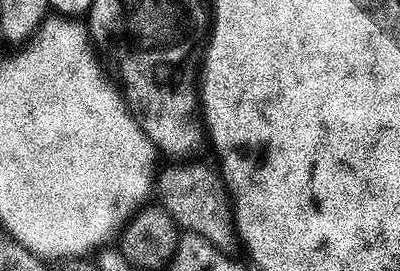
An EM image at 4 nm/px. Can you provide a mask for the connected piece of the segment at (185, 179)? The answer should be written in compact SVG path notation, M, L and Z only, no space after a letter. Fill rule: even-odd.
M186 160L181 164L170 164L174 166L166 166L163 170L161 167L157 171L156 194L162 197L160 205L162 209L167 210L174 217L174 221L178 223L183 231L192 234L203 234L212 245L218 246L221 250L229 251L231 249L230 245L235 245L236 231L232 225L232 208L228 203L228 194L224 189L224 183L215 171L213 174L208 167L190 161L194 160Z

